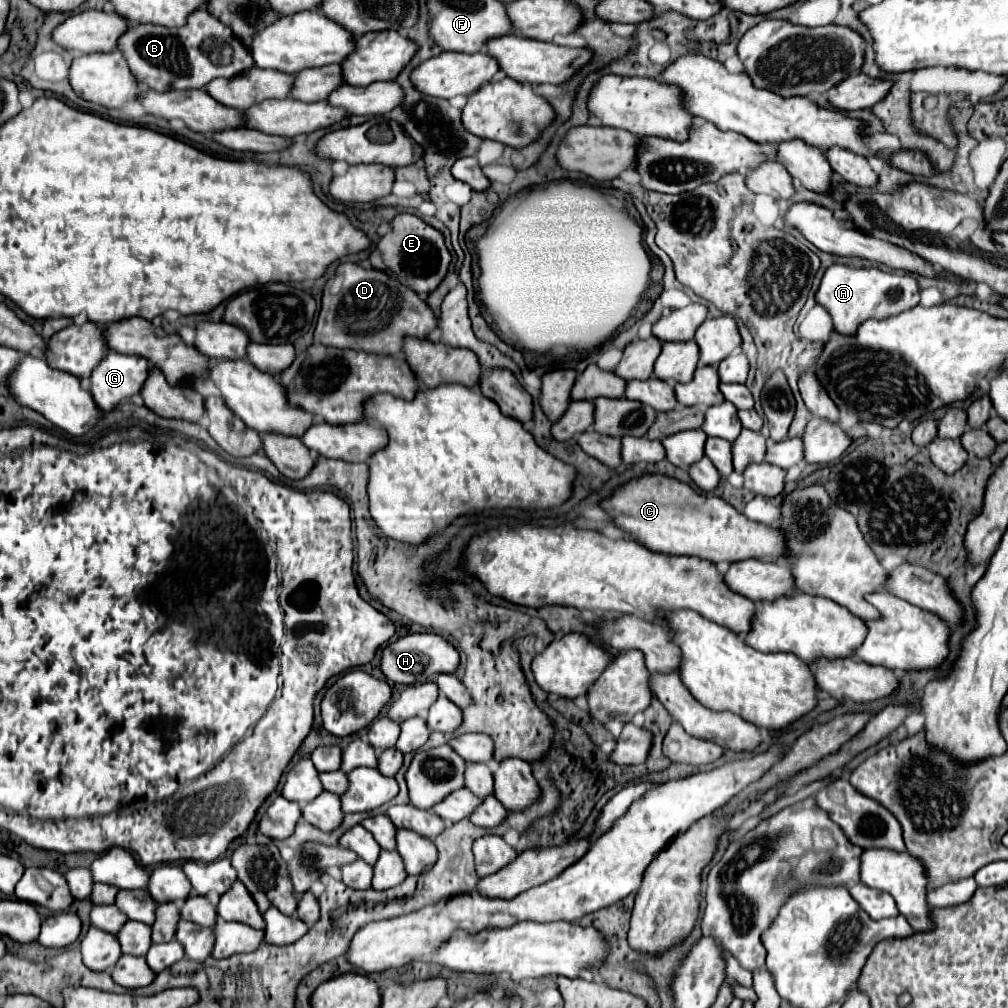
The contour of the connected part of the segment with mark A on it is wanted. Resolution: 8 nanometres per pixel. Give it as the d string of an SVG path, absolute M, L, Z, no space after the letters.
M830 265L824 271L820 289L816 291L816 301L828 309L834 319L834 329L842 335L854 335L854 329L870 319L884 319L910 309L920 303L920 287L912 275L882 271L878 267L854 269L848 265Z

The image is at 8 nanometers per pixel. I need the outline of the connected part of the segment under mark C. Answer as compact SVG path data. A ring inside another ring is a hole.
M646 473L642 477L630 479L628 483L616 487L610 497L600 501L602 511L608 515L612 525L622 529L624 533L632 535L634 541L644 545L650 551L656 553L668 553L668 555L690 555L690 557L700 557L700 559L710 559L712 563L734 563L750 557L778 557L782 555L784 549L784 537L768 525L754 523L746 519L742 513L738 513L730 503L716 495L702 495L694 491L688 483L682 483L674 477L660 475L660 473Z

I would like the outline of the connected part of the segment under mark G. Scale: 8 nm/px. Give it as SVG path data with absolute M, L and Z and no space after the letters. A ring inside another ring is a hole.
M106 351L102 361L94 367L90 375L90 393L100 411L112 411L126 397L132 397L140 391L142 383L148 377L148 361L140 355L122 355L116 351Z

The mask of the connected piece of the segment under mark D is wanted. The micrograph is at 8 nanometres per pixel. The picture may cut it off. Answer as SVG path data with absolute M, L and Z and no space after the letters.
M342 263L324 285L322 309L316 321L314 341L340 349L350 347L354 351L366 353L400 355L404 335L426 337L426 333L434 327L434 313L414 291L390 279L382 271Z

